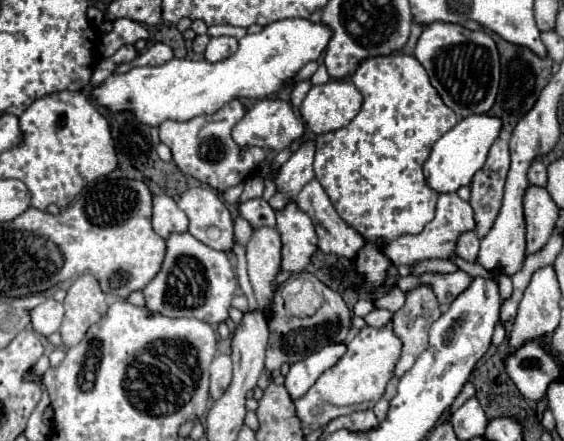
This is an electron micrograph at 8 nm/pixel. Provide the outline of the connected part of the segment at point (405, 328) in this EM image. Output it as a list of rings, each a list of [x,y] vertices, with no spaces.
[[[416,286],[406,292],[406,304],[394,314],[394,332],[402,340],[402,356],[396,364],[396,376],[406,374],[416,358],[428,346],[428,330],[440,318],[438,300],[430,286]]]

